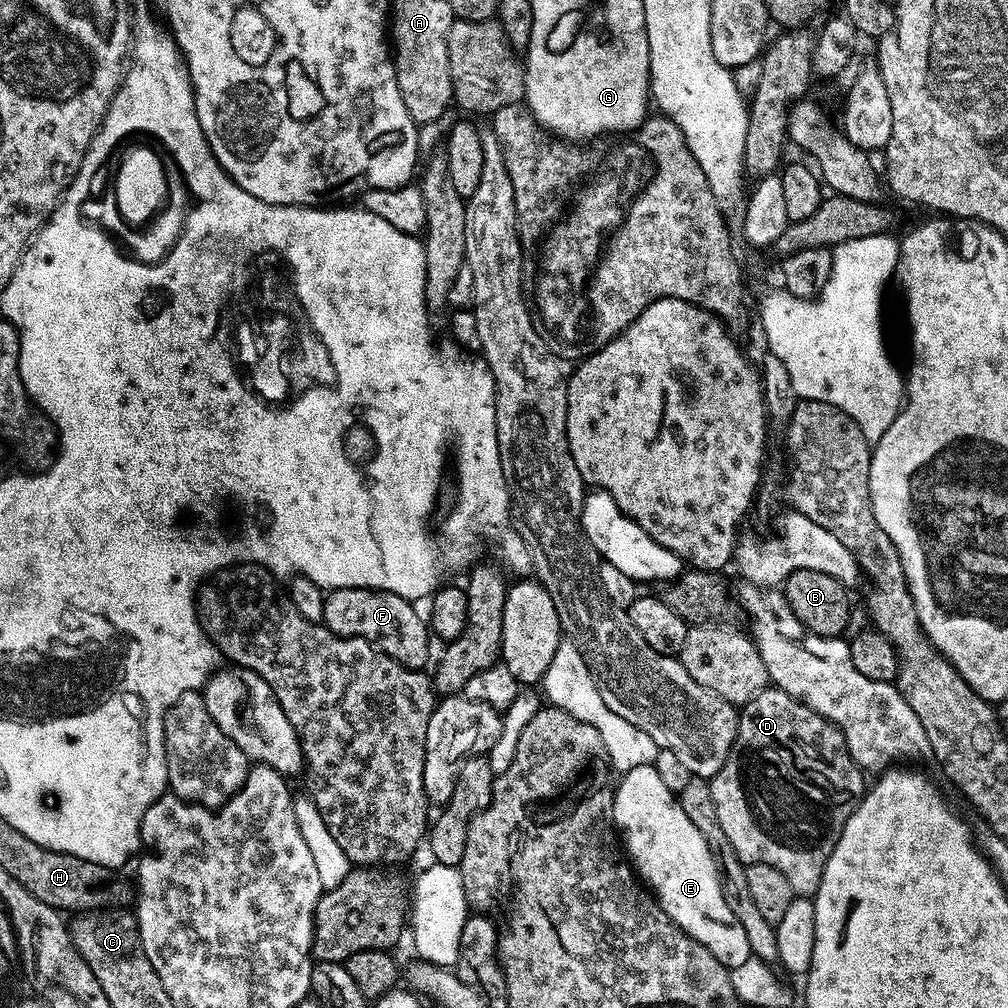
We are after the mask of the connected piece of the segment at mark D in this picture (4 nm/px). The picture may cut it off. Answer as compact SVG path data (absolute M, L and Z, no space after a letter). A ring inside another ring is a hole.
M769 686L739 709L736 740L722 770L711 777L710 783L718 826L722 826L722 834L726 834L737 858L745 866L774 866L774 870L790 881L796 896L812 898L846 822L864 798L864 779L865 773L852 761L844 736L832 723L807 708L801 700Z

